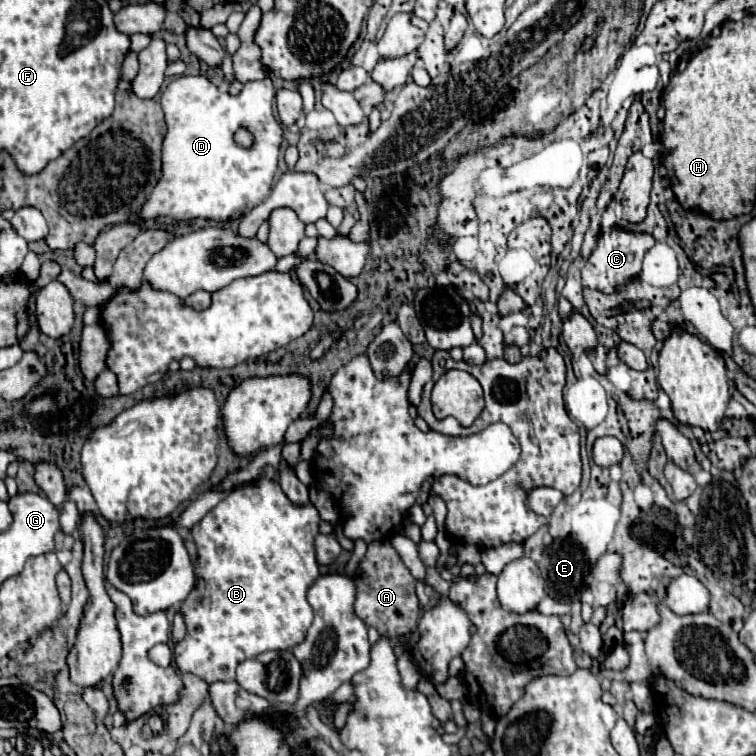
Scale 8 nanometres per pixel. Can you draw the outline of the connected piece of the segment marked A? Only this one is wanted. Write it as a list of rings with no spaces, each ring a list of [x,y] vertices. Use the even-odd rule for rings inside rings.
[[[388,540],[368,544],[368,550],[354,572],[354,580],[356,580],[354,610],[364,620],[366,626],[374,626],[380,632],[380,636],[390,640],[396,640],[414,630],[420,618],[420,606],[414,590],[416,580],[412,578],[410,570],[404,566],[398,552]]]

